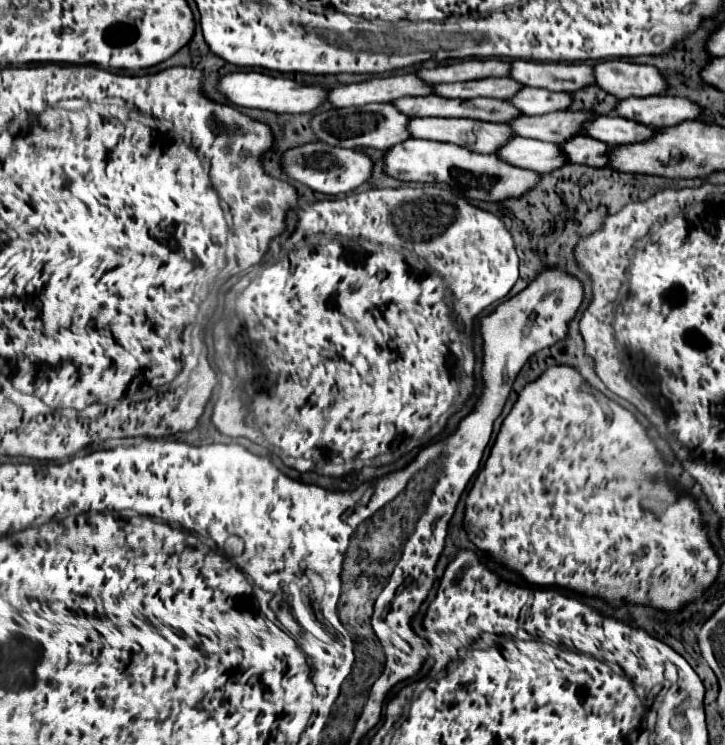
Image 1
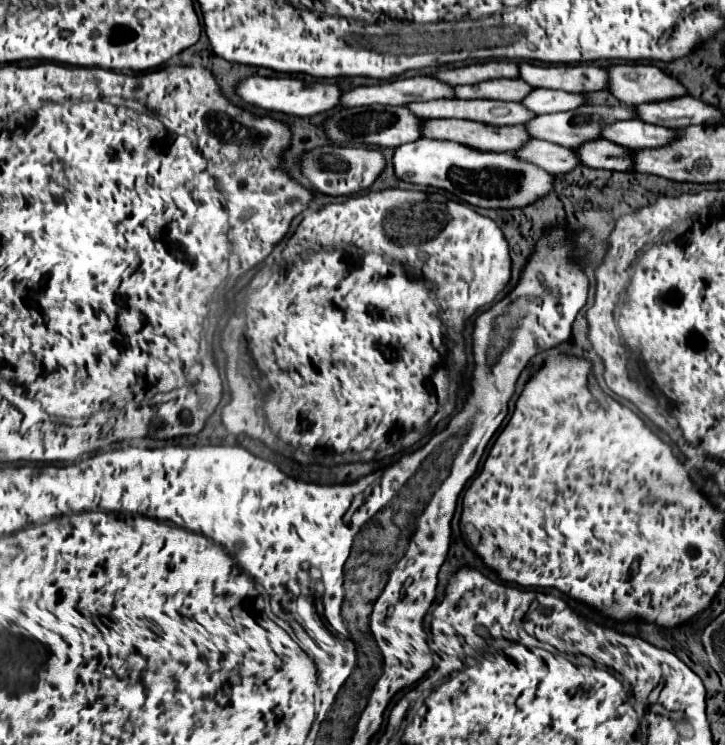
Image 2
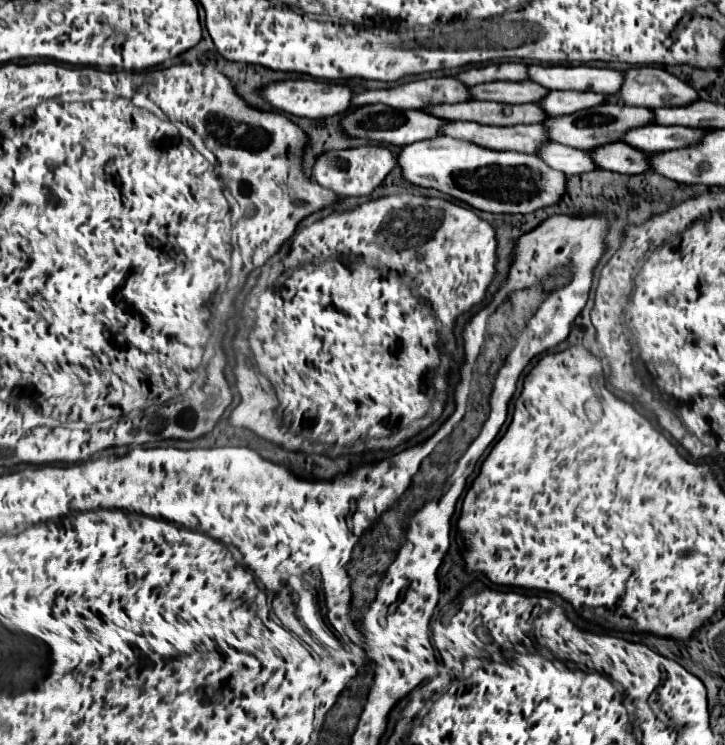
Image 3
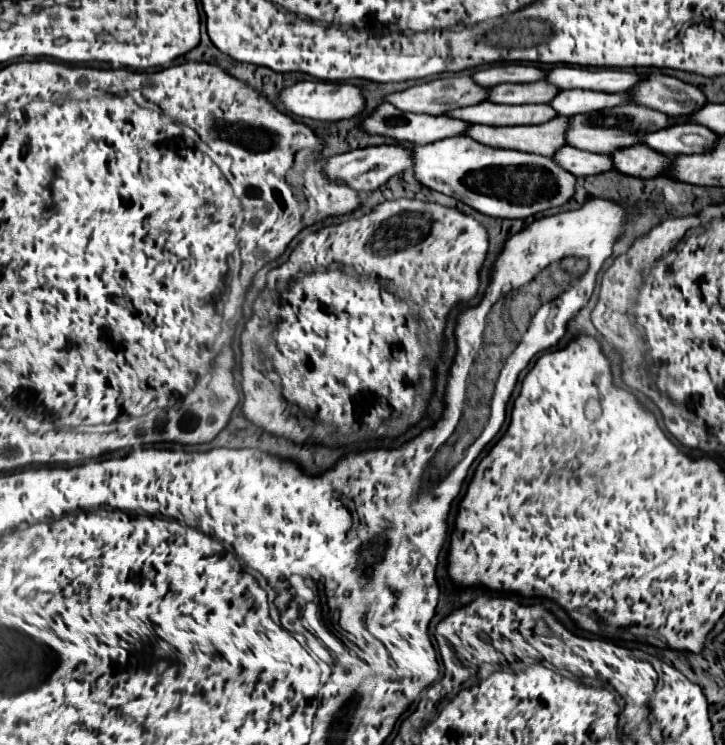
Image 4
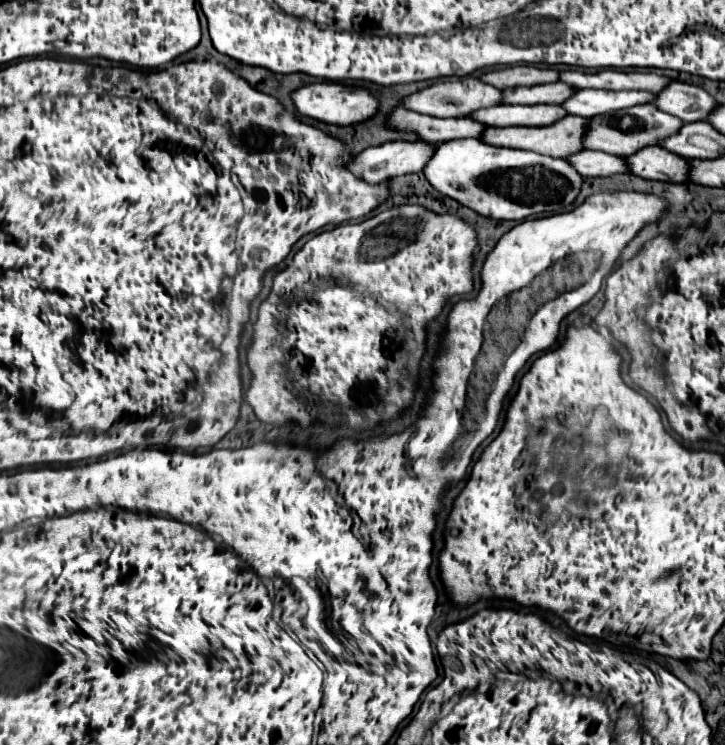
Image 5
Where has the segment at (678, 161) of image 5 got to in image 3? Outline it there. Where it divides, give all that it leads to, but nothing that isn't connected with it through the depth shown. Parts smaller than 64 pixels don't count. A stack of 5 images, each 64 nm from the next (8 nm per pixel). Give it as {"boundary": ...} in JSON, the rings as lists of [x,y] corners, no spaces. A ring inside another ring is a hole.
{"boundary":[[[610,142],[608,146],[598,146],[596,150],[590,150],[588,156],[598,168],[610,172],[642,174],[648,170],[648,154],[626,146],[624,142]]]}

